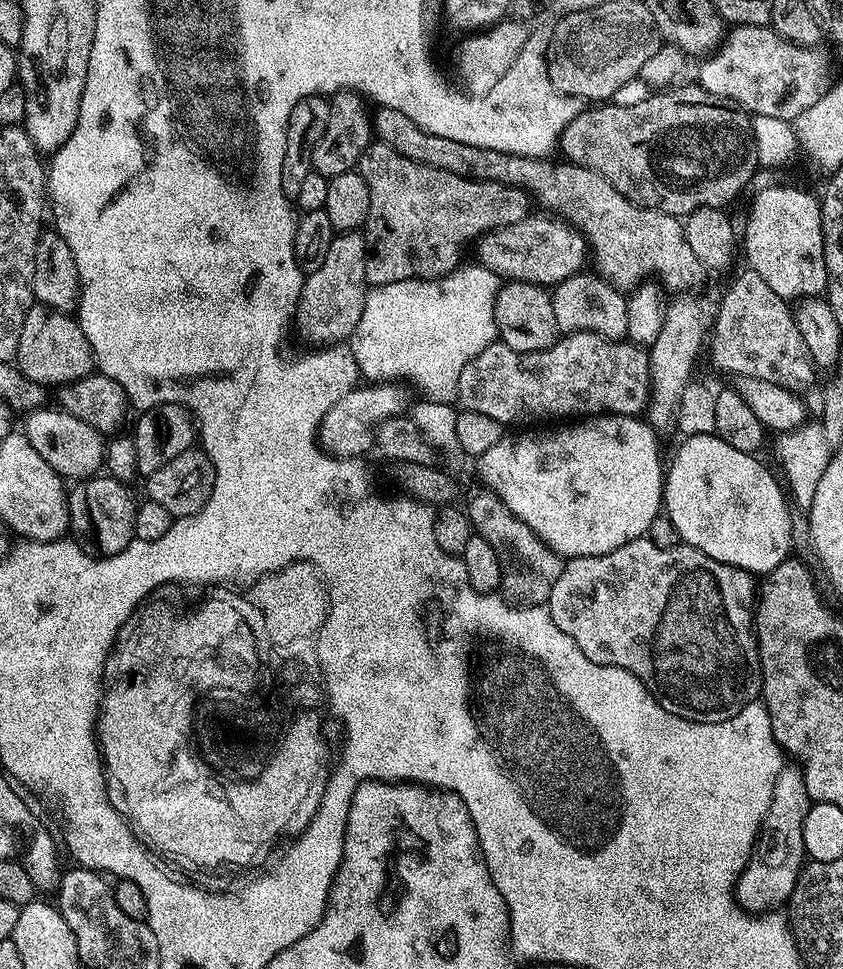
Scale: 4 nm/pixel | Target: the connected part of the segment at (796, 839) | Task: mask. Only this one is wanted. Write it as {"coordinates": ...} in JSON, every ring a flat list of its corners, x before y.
{"coordinates":[[803,778,774,782,774,794,766,818,762,818,752,853,748,856,742,874,736,879,736,902,748,914,768,914,771,908,787,905,794,886,800,877,800,869,806,863,806,853,802,842,802,826,806,814,814,803,806,790]]}

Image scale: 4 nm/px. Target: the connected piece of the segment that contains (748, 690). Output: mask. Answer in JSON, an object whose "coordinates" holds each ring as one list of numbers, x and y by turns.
{"coordinates":[[641,538,610,554,571,557,558,574,546,607,554,626,570,634,590,662,634,674,662,710,694,722,726,722,760,696,760,655,754,631,757,591,757,581,746,569,715,561,683,542,661,550]]}

